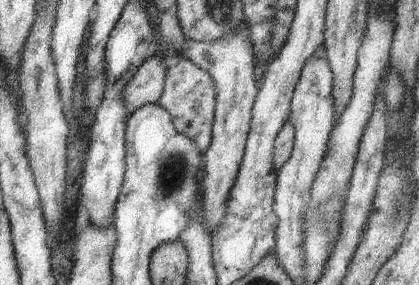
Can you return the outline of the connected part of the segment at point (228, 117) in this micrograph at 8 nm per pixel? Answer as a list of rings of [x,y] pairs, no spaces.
[[[244,20],[232,34],[220,40],[186,40],[184,58],[205,69],[217,85],[217,115],[213,125],[213,143],[204,156],[201,177],[204,190],[202,212],[206,214],[206,228],[210,228],[210,232],[214,233],[226,218],[230,192],[234,189],[242,160],[245,159],[246,144],[253,123],[253,109],[260,88],[255,72],[258,59],[250,24]]]

